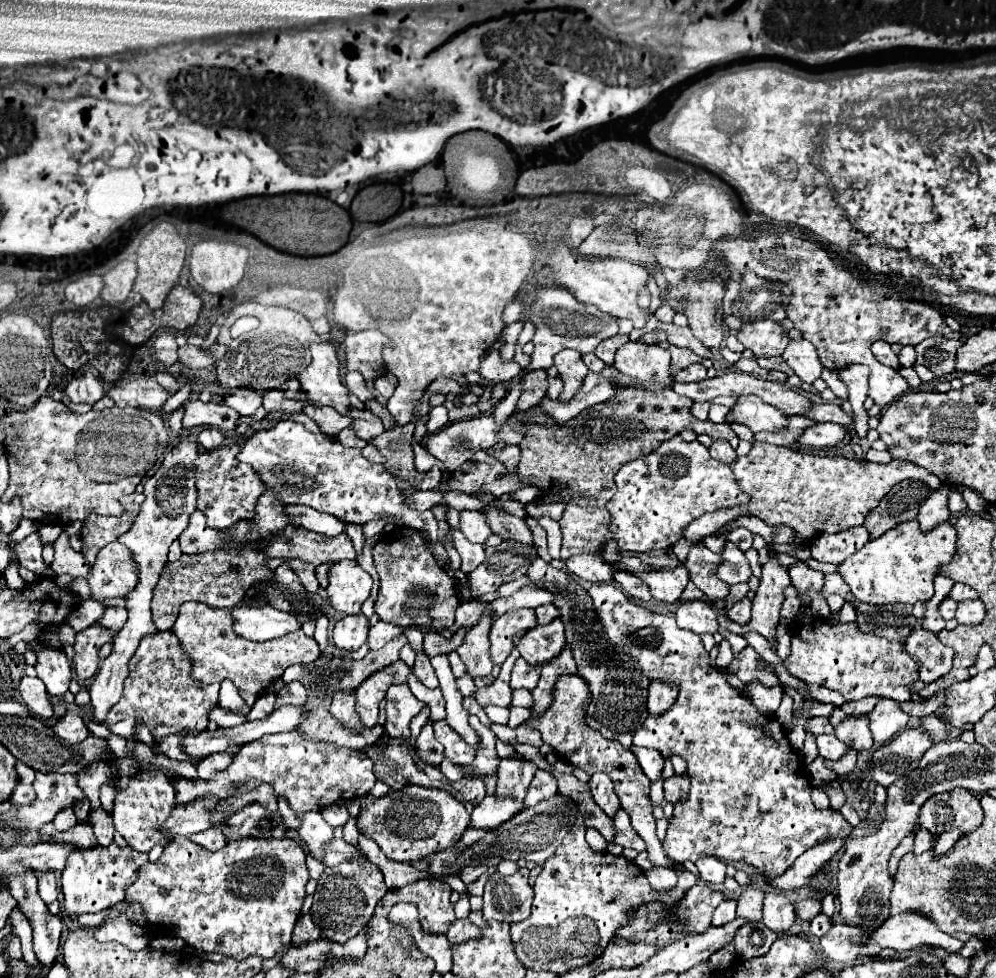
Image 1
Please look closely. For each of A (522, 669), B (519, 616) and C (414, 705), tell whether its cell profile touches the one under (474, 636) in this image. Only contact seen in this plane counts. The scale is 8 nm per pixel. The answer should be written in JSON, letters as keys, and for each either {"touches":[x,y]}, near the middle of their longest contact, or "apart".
{"A":"apart","B":{"touches":[490,643]},"C":"apart"}

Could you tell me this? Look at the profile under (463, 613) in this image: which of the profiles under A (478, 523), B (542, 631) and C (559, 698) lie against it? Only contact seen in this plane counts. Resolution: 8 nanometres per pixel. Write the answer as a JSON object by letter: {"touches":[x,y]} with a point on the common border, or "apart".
{"A":"apart","B":"apart","C":"apart"}

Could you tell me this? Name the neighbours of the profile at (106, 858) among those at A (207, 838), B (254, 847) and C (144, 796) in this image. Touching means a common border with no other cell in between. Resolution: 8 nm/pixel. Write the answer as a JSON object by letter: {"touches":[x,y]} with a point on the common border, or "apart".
{"A":"apart","B":{"touches":[133,881]},"C":{"touches":[136,850]}}

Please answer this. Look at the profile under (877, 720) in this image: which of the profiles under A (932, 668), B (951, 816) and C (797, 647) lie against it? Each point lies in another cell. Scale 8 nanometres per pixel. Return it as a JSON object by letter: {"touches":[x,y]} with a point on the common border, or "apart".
{"A":"apart","B":"apart","C":{"touches":[890,699]}}

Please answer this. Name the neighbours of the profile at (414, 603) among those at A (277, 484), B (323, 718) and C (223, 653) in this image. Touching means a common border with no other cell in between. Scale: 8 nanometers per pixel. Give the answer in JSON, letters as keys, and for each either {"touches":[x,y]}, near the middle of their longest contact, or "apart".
{"A":{"touches":[410,527]},"B":"apart","C":"apart"}

